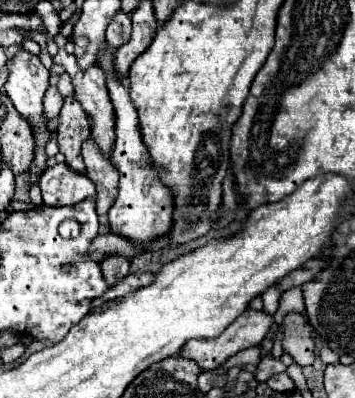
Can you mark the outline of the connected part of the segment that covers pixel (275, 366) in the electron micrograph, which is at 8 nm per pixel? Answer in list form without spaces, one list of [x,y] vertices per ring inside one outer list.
[[[266,353],[266,355],[262,357],[262,361],[258,363],[256,379],[258,379],[258,381],[266,381],[266,379],[270,379],[272,375],[282,373],[282,371],[286,371],[286,365],[284,365],[280,359],[274,359],[270,353]]]

